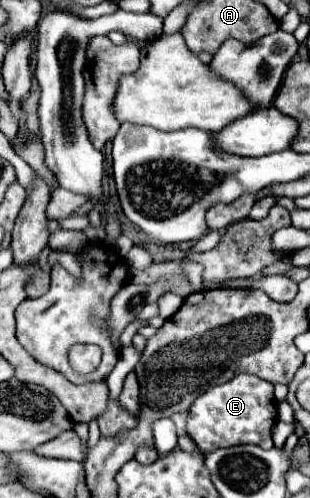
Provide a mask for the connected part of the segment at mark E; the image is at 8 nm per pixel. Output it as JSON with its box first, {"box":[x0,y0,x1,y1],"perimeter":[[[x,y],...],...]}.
{"box":[187,374,277,454],"perimeter":[[[237,374],[237,378],[221,386],[209,388],[191,402],[187,434],[193,438],[193,442],[203,454],[237,444],[255,444],[269,450],[273,448],[271,428],[275,420],[277,420],[277,400],[273,396],[273,384],[253,374]]]}

